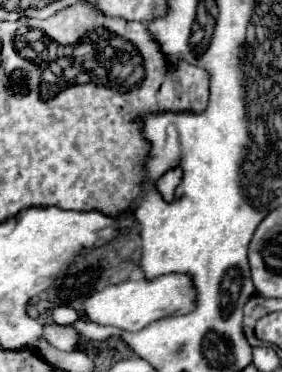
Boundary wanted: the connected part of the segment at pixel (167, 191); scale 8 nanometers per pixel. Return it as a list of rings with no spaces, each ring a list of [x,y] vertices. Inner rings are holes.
[[[174,168],[174,170],[170,170],[170,172],[166,172],[158,182],[156,182],[156,188],[160,190],[160,194],[164,196],[164,200],[172,200],[174,198],[174,188],[180,184],[180,180],[182,180],[182,172],[180,172],[180,168]]]

